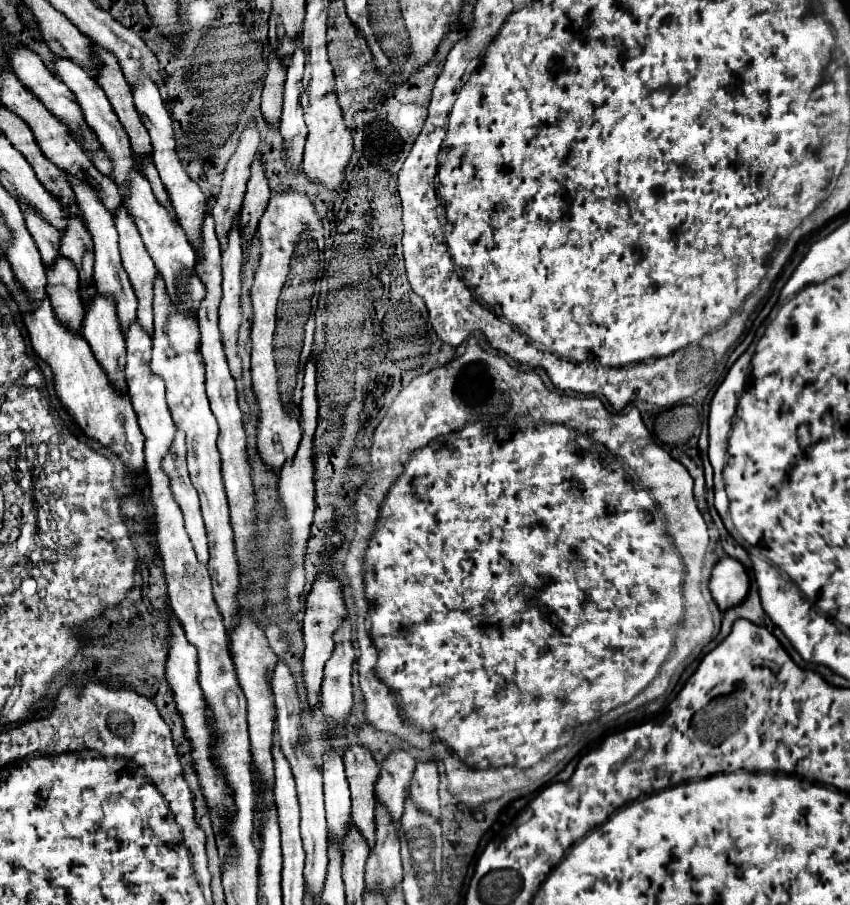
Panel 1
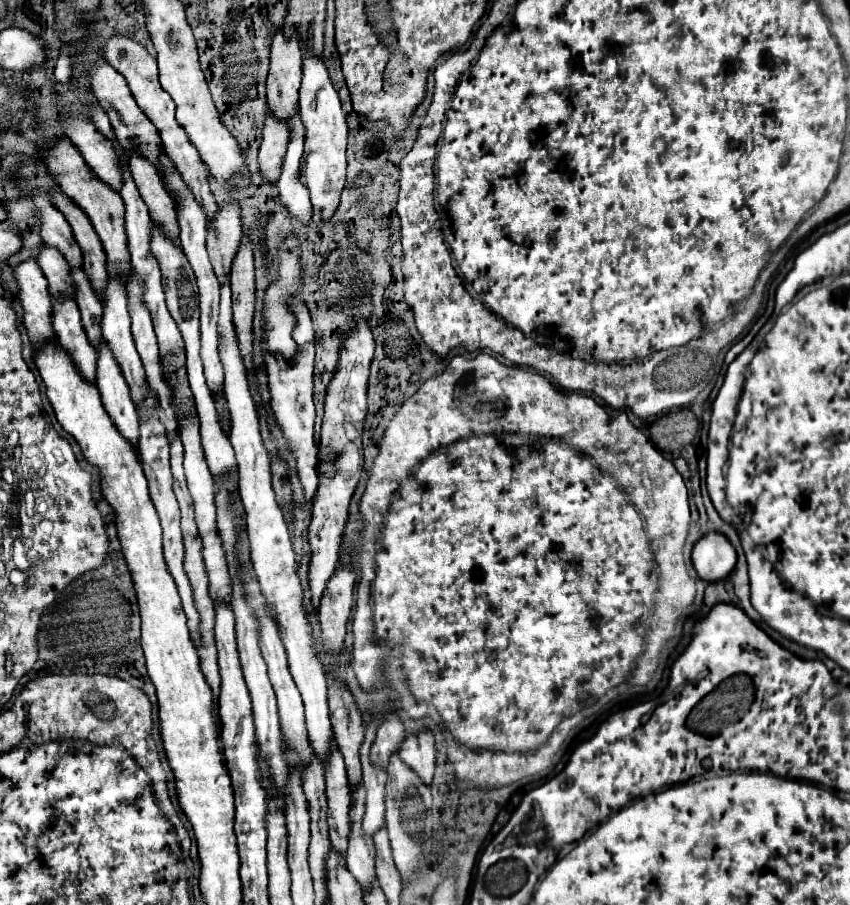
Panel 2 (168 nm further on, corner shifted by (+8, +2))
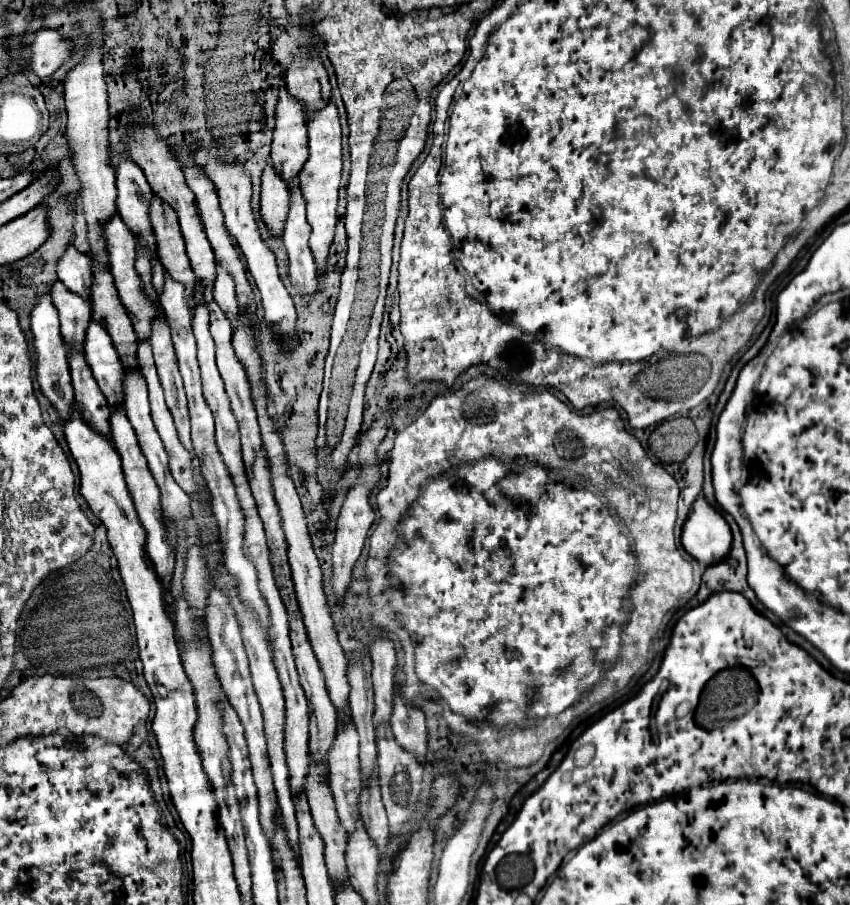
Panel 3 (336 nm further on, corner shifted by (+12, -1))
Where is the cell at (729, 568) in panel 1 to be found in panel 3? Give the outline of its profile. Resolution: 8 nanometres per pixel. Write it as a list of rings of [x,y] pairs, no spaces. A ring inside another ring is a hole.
[[[700,494],[682,526],[682,546],[698,562],[714,564],[730,552],[732,532],[724,516]]]

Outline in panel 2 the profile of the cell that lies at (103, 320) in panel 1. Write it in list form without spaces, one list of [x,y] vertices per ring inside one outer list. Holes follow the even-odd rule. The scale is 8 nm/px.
[[[104,339],[96,347],[96,385],[102,393],[102,403],[120,433],[130,441],[138,443],[138,415],[136,405],[130,397],[128,383],[120,373],[120,367]]]

